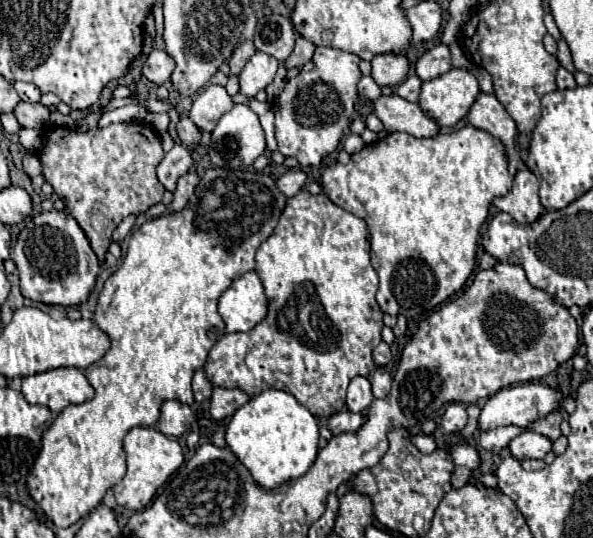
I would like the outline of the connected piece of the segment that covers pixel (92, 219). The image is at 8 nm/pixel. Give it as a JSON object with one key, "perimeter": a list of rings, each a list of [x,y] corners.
{"perimeter":[[[119,122],[119,124],[109,124],[105,128],[93,128],[87,132],[75,132],[71,128],[47,124],[43,128],[43,138],[45,138],[43,146],[37,150],[43,176],[53,186],[55,194],[65,202],[67,212],[87,232],[87,238],[91,240],[95,254],[99,256],[99,260],[103,260],[111,244],[111,234],[121,222],[123,214],[145,212],[147,208],[161,202],[163,198],[165,188],[155,176],[155,168],[163,160],[163,154],[165,154],[161,148],[159,134],[145,122],[137,122],[137,124]]]}

